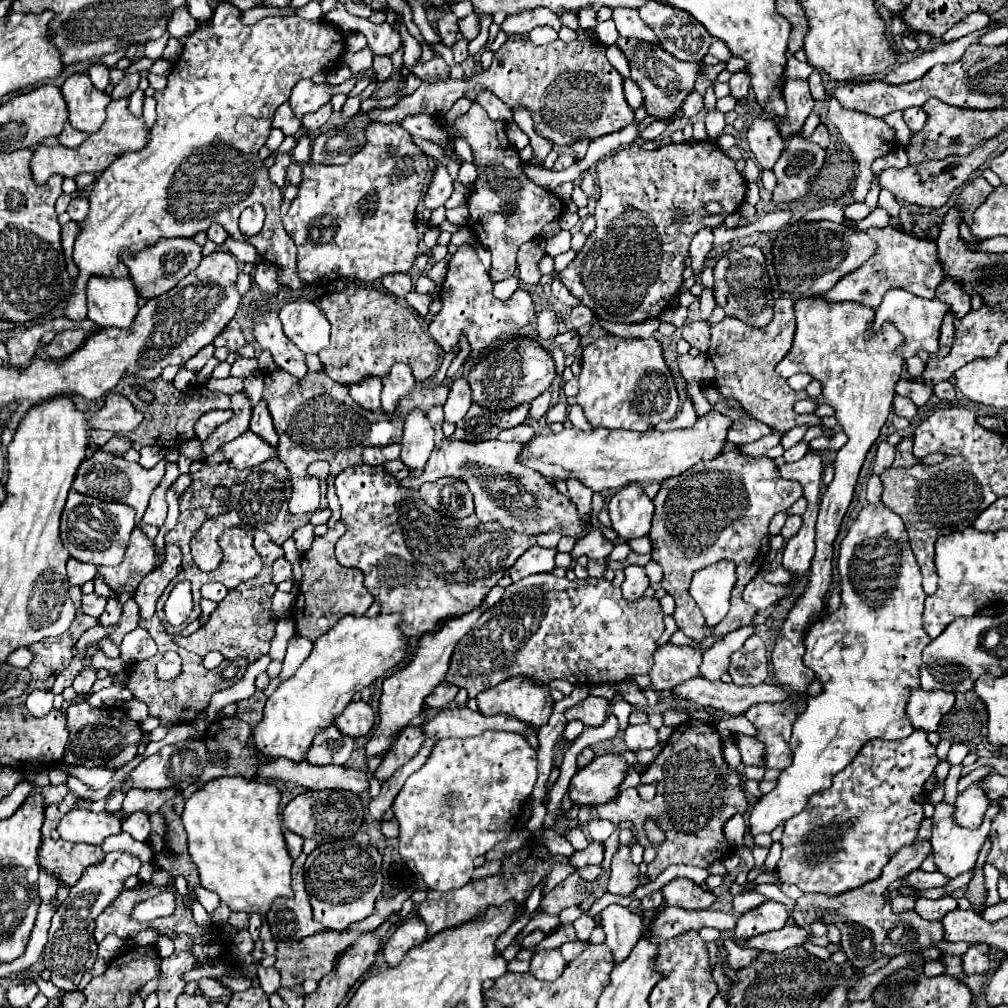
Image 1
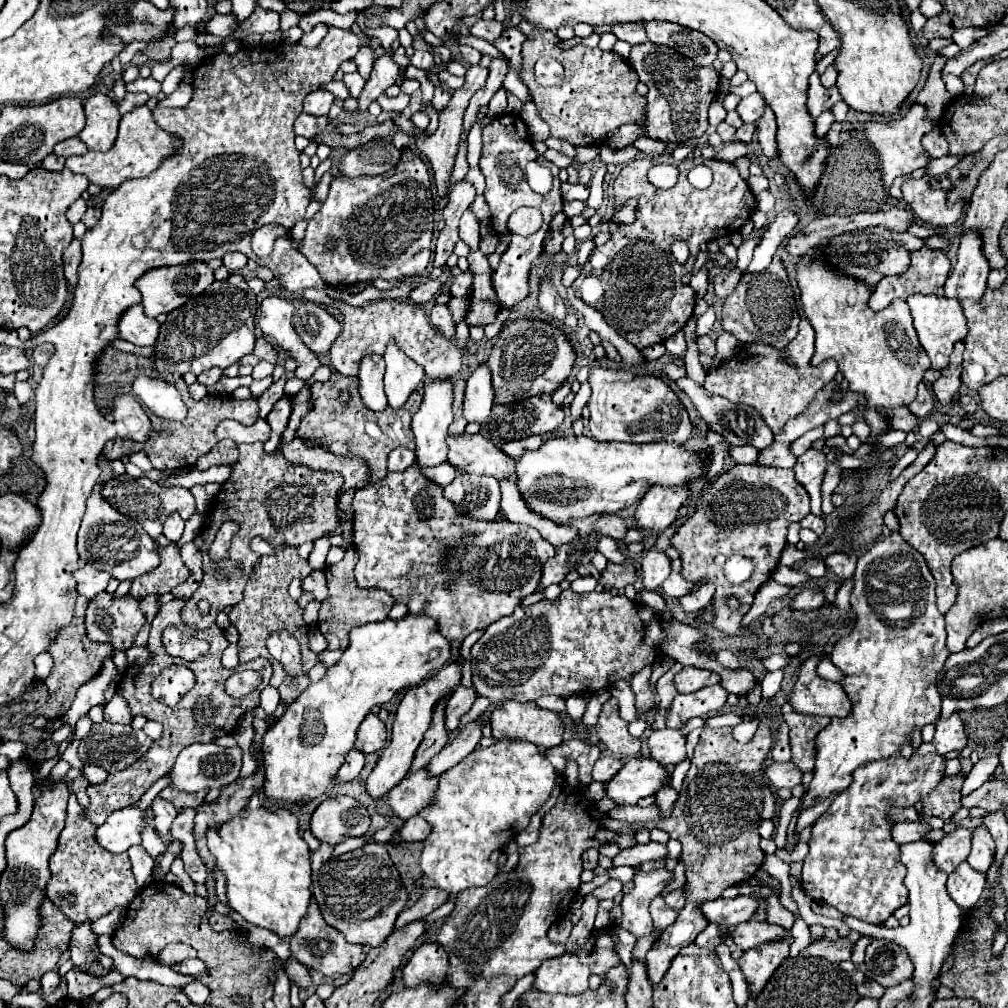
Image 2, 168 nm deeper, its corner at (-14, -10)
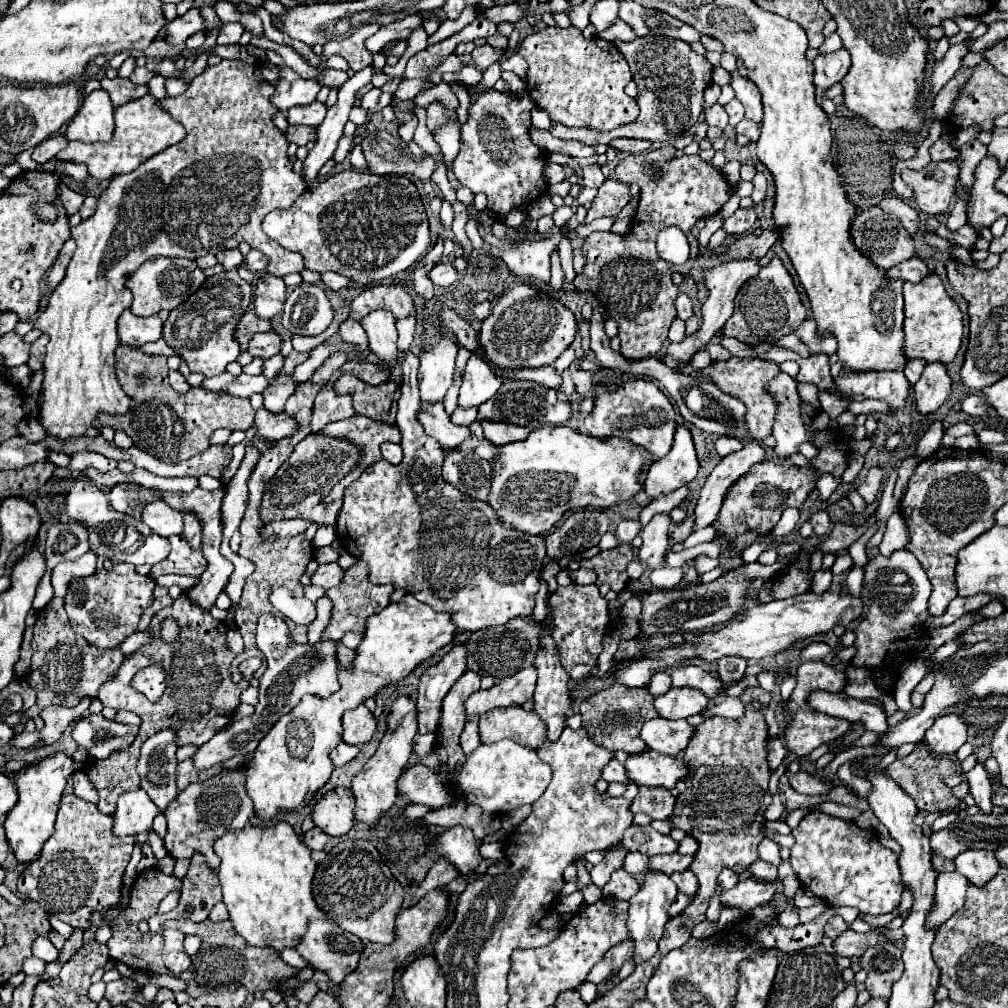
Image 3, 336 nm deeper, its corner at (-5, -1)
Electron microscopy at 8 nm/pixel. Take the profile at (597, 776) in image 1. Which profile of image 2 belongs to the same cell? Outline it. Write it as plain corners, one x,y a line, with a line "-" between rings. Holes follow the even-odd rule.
631,758
609,782
605,782
605,796
617,806
635,806
637,800
655,794
667,782
669,774
653,758

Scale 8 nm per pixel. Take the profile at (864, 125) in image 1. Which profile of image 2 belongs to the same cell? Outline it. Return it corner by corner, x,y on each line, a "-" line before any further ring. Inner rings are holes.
919,104
911,106
911,110
899,120
883,120
883,122
871,120
871,122
863,124
863,134
867,136
867,142
877,150
877,154
881,158
881,176
883,176
883,182
887,182
885,184
887,190
891,188
891,184
897,176
911,174
913,170
923,168
929,162
929,154
923,150
921,138
933,126
935,124
925,118
925,106
919,106

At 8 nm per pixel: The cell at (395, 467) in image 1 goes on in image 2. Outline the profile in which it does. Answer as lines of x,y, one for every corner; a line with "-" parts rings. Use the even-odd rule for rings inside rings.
443,462
435,468
423,468
423,476
427,476
427,480
435,482
441,488
445,488
449,482
453,482
453,478
457,478
457,474
459,472
449,462

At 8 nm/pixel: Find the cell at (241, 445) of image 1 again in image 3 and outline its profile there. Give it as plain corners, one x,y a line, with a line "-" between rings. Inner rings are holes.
352,417
352,419
344,419
344,421
336,421
336,423
330,423
324,427
322,435
328,435
328,437
344,437
352,443
356,443
360,449
364,449
364,457
360,461
360,465
350,473
346,475
334,489
332,493
326,497
326,501
334,501
334,499
340,499
344,489
356,481
360,477
360,473
376,463
378,459
382,459
380,455
380,445
390,441
390,443
400,443
402,435
400,435
400,429
394,425
386,425
386,421
374,421
370,417

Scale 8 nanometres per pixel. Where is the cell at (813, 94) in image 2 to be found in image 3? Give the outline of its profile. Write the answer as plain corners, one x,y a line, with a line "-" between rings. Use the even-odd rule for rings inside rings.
838,49
830,55
818,55
814,59
814,85
820,89
828,89
834,83
842,81
850,69
850,53
846,49

